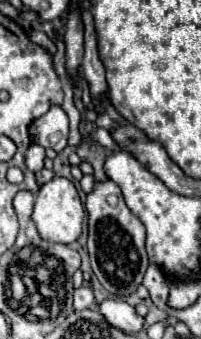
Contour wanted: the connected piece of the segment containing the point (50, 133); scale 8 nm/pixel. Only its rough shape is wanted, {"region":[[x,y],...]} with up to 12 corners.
{"region":[[52,106],[34,120],[42,148],[62,152],[68,142],[68,116]]}

